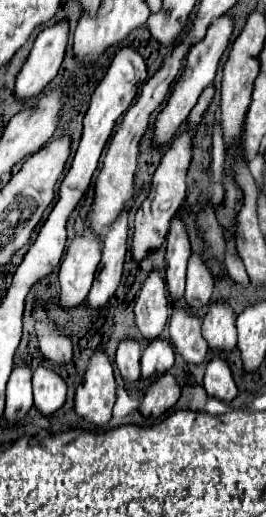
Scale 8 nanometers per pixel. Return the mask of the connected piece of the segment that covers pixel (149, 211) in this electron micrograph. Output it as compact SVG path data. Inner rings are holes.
M213 84L209 88L203 90L199 102L195 104L195 108L189 114L189 130L179 134L171 146L165 150L159 168L153 174L153 182L151 182L151 190L147 194L147 198L143 200L143 204L137 208L135 212L135 226L133 226L133 238L131 238L131 258L135 262L145 260L153 250L161 248L161 244L165 242L165 236L169 232L169 224L173 220L173 216L177 214L183 198L185 198L185 178L187 178L187 168L191 162L191 136L195 132L195 126L201 120L201 114L205 112L205 108L209 106L209 102L213 100L215 88Z

